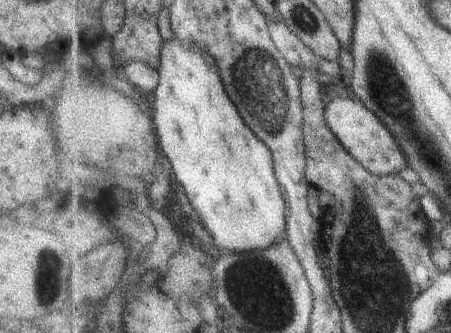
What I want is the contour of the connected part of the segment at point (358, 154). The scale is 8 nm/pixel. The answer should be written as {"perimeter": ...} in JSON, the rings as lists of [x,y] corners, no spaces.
{"perimeter":[[[350,97],[334,98],[327,105],[328,125],[342,140],[344,147],[351,152],[360,163],[364,164],[377,176],[399,174],[410,165],[400,141],[388,129],[388,125],[374,113],[364,102],[354,101]]]}

